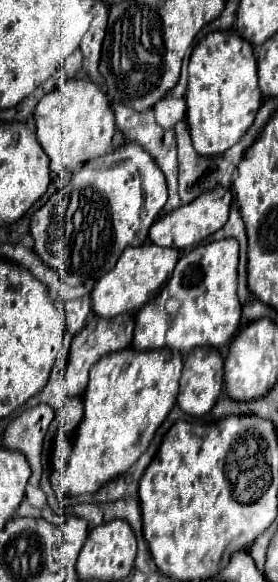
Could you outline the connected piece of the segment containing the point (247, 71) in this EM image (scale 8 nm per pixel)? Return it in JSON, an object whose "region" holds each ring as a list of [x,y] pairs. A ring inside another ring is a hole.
{"region":[[[214,31],[206,35],[190,55],[188,67],[188,91],[186,91],[186,123],[192,135],[192,147],[198,155],[220,155],[228,151],[252,125],[258,107],[262,105],[262,93],[256,77],[256,57],[250,43],[246,43],[236,31]]]}

